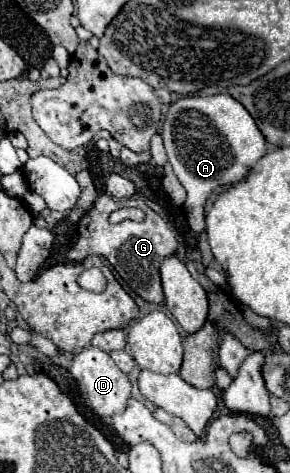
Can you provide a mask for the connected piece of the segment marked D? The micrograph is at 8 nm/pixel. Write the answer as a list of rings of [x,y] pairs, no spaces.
[[[87,347],[73,357],[69,373],[77,381],[87,407],[93,413],[97,413],[99,417],[111,417],[111,415],[121,413],[125,409],[127,399],[131,395],[131,383],[127,379],[127,375],[119,367],[115,367],[115,361],[109,357],[109,353],[105,353],[97,347]]]

